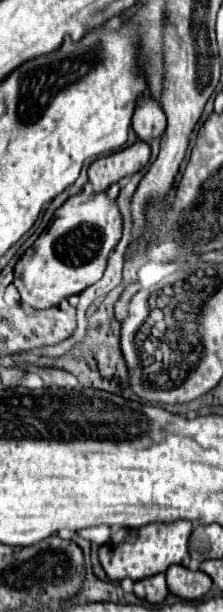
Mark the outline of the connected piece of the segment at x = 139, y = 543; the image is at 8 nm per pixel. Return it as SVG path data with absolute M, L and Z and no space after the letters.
M172 521L172 523L150 523L138 529L114 529L112 539L100 547L98 557L112 581L120 581L130 577L132 581L140 581L158 573L164 573L170 565L190 565L188 555L188 539L192 533L190 521Z

